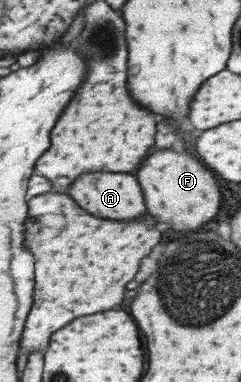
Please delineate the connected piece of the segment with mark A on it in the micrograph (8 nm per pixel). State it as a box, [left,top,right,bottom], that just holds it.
[69,173,147,221]

